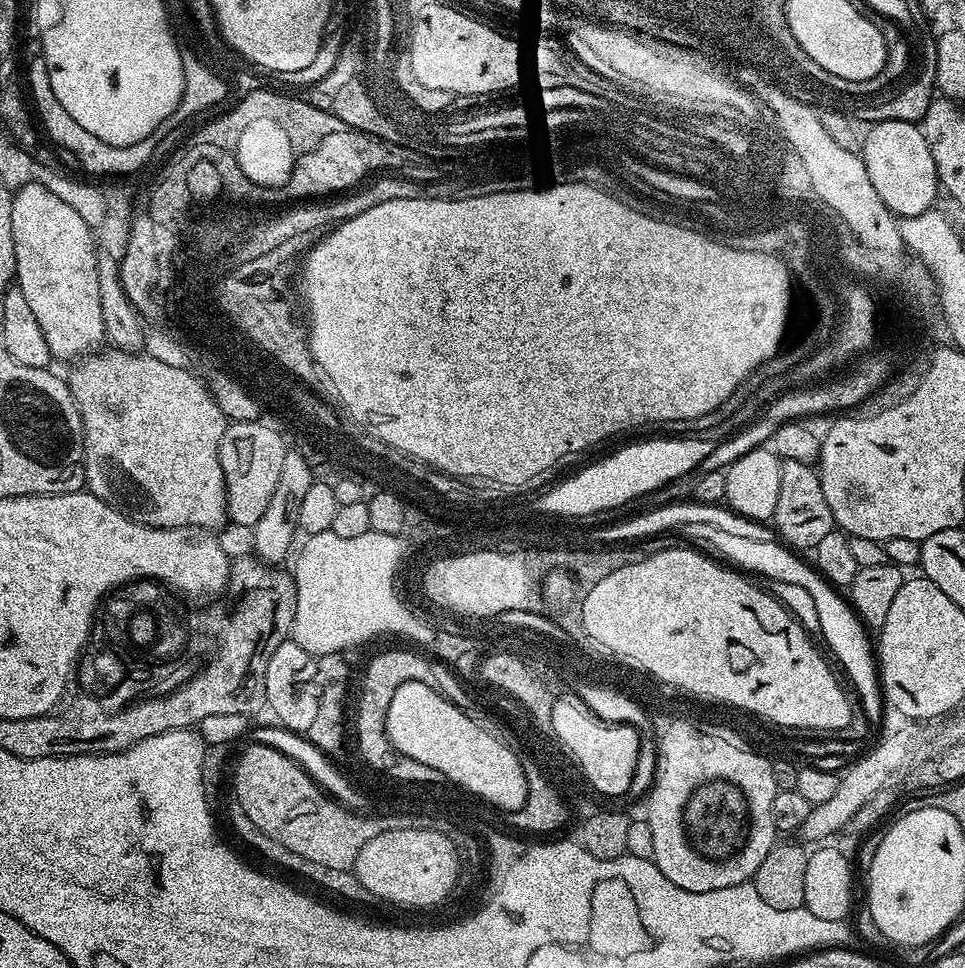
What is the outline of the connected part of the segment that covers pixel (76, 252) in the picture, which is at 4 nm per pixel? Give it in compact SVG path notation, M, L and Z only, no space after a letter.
M27 184L15 189L12 197L10 230L14 234L15 283L38 318L53 357L75 361L97 351L106 340L98 298L98 244L82 214L66 206L58 194L50 194L46 186Z

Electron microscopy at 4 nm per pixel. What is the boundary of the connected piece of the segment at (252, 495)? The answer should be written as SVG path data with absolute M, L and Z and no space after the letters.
M259 419L229 423L220 443L220 466L224 475L228 520L252 528L266 513L266 506L281 477L282 462L289 452L285 438L275 432L277 429L271 423L260 423Z

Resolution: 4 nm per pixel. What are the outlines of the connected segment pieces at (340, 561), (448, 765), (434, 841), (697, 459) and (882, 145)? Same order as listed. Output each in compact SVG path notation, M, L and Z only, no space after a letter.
M331 531L309 536L301 556L294 560L296 613L291 639L319 658L331 652L343 653L343 648L364 644L387 632L396 638L406 630L420 634L418 622L406 618L404 607L397 606L390 595L390 565L396 564L396 555L396 536L390 534L371 531L358 538L338 538Z
M408 681L394 693L389 704L388 716L385 718L385 730L393 747L403 756L408 756L434 770L448 772L455 780L461 780L462 786L477 790L478 794L487 796L504 808L516 808L523 800L526 774L516 760L516 756L498 738L492 737L468 712L448 700L447 695L424 686L418 681Z
M386 830L386 834L378 834L378 838L370 838L370 842L362 846L362 852L356 859L354 875L370 895L377 896L380 900L389 900L392 904L405 904L408 908L428 908L431 904L438 903L440 896L457 887L452 882L454 857L449 848L444 837L437 837L434 830Z
M659 437L624 446L548 492L535 495L538 508L543 514L559 513L574 518L606 514L606 511L618 508L672 480L676 482L687 477L710 456L716 445L712 441L692 437Z
M888 120L873 123L867 130L862 159L874 190L878 190L878 198L882 198L882 202L897 218L920 215L931 209L937 203L936 167L930 146L926 146L926 138L919 127L901 120Z

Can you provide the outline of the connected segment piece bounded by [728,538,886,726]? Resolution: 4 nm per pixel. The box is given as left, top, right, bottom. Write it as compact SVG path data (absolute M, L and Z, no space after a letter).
M735 538L734 546L736 548L730 549L728 556L737 569L748 574L757 572L758 575L764 576L765 581L777 580L790 586L802 586L802 590L810 590L810 598L814 598L814 610L818 610L818 622L822 626L822 634L826 634L827 651L838 658L848 679L857 688L861 696L862 710L866 714L869 725L879 725L885 717L886 701L882 695L881 681L878 679L878 664L874 659L873 645L872 648L868 645L869 633L860 617L853 612L851 603L833 588L809 561L807 564L806 561L799 560L796 557L799 555L783 543L776 540L758 542L747 538Z

